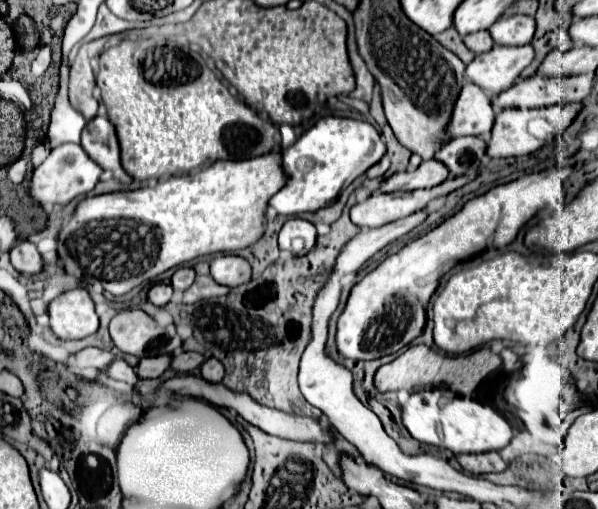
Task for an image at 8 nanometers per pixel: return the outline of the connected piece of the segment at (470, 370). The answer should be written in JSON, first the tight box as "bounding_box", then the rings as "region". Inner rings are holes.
{"bounding_box":[374,344,502,394],"region":[[[418,344],[418,346],[410,346],[404,354],[394,358],[392,362],[380,366],[374,376],[374,386],[380,392],[390,392],[390,390],[412,392],[412,390],[418,390],[424,386],[446,386],[450,382],[450,384],[456,384],[456,390],[462,390],[462,394],[468,394],[468,392],[474,392],[476,386],[490,372],[494,372],[500,364],[502,364],[502,358],[498,354],[494,354],[490,348],[478,348],[468,356],[446,358],[442,354],[436,354],[432,348]]]}

